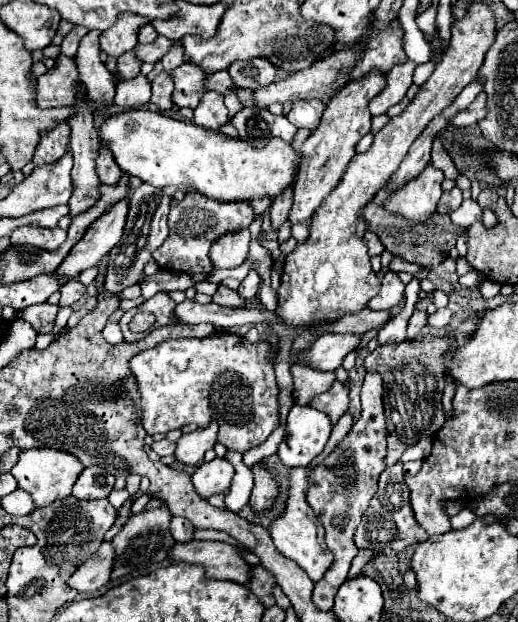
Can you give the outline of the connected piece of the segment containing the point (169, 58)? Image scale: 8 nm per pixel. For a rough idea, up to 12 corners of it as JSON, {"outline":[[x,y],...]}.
{"outline":[[175,42],[161,60],[170,75],[184,63],[183,47]]}

